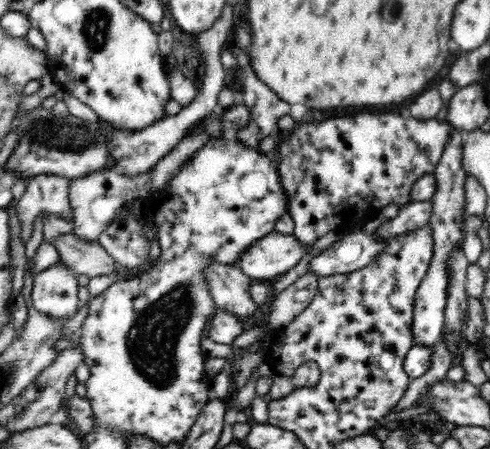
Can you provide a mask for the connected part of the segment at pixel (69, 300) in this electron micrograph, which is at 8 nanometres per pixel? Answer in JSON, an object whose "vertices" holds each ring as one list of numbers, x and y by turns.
{"vertices":[[51,267,32,277,31,306,48,318,71,318,81,305,75,274,65,267]]}

